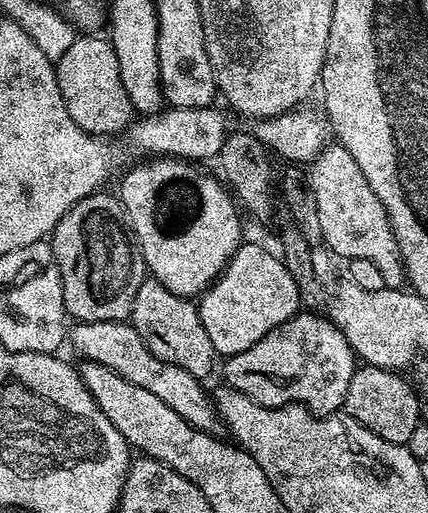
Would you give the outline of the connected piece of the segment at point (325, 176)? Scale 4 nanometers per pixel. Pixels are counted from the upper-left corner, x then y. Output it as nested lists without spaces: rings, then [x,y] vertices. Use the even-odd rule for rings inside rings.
[[[328,144],[310,163],[309,170],[309,185],[313,200],[317,200],[317,216],[321,220],[322,245],[340,254],[343,260],[373,260],[373,264],[381,268],[384,287],[402,287],[405,282],[403,259],[399,257],[391,221],[381,200],[377,200],[377,192],[369,188],[369,180],[365,180],[361,168],[357,168],[357,160],[353,160],[343,146]]]

